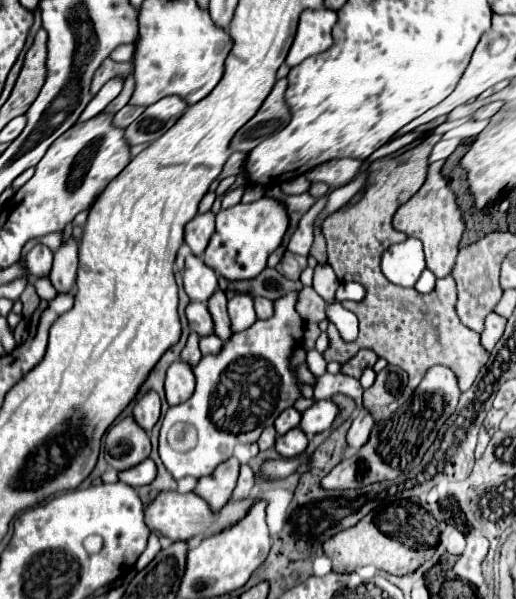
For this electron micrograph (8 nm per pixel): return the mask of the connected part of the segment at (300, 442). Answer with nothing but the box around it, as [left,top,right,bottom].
[274,427,308,457]

